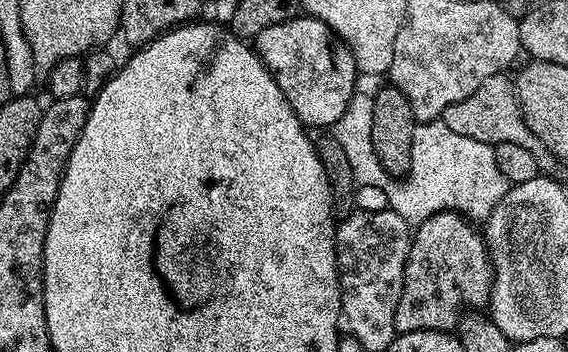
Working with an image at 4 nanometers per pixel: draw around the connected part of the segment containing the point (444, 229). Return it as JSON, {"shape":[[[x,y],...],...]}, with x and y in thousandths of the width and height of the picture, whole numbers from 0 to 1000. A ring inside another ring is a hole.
{"shape":[[[778,599],[755,616],[745,634],[736,636],[729,648],[724,670],[724,705],[720,707],[720,730],[713,741],[713,787],[710,790],[710,818],[706,821],[706,855],[699,855],[699,889],[692,889],[692,923],[697,943],[704,952],[713,946],[727,946],[729,940],[785,940],[792,943],[796,932],[806,920],[812,892],[817,886],[815,869],[826,861],[827,875],[843,878],[843,872],[859,858],[861,835],[864,830],[864,741],[857,730],[857,699],[850,688],[850,670],[842,653],[835,656],[831,636],[824,631],[817,614],[805,599]]]}

